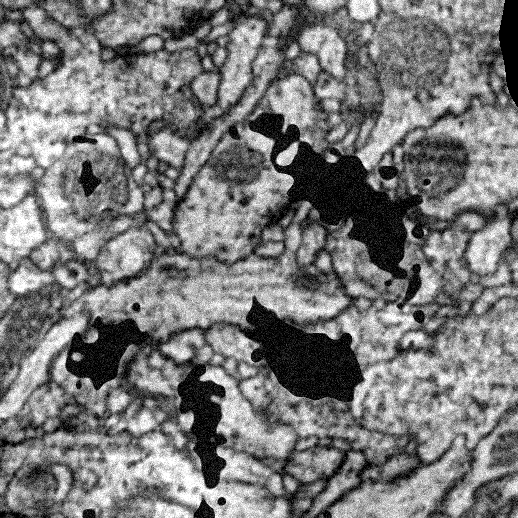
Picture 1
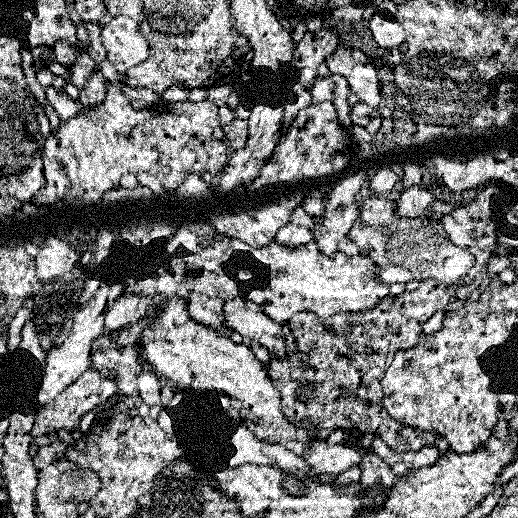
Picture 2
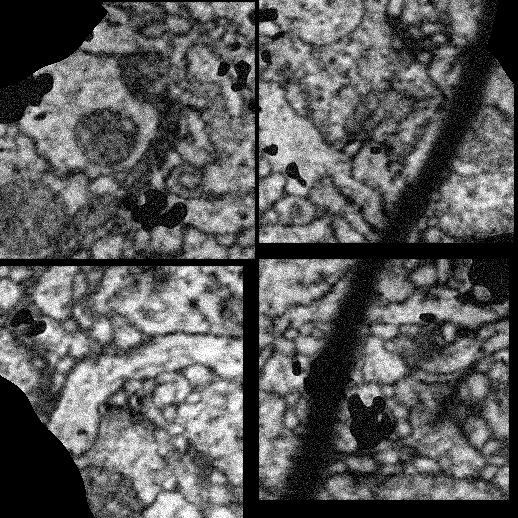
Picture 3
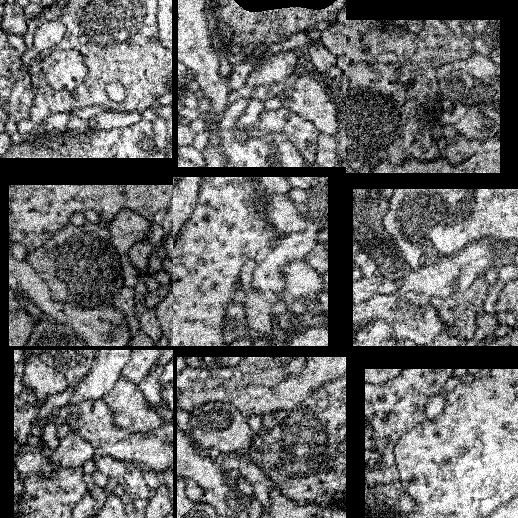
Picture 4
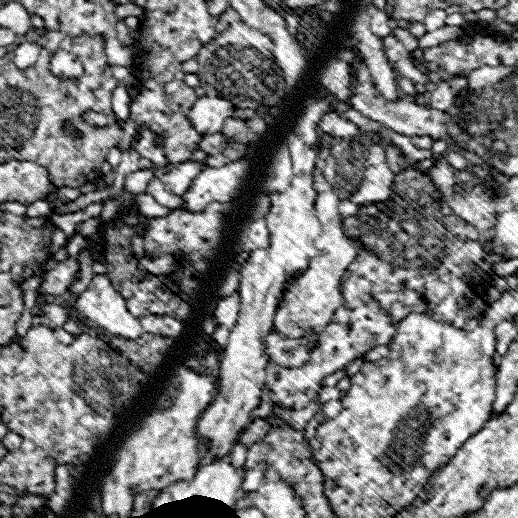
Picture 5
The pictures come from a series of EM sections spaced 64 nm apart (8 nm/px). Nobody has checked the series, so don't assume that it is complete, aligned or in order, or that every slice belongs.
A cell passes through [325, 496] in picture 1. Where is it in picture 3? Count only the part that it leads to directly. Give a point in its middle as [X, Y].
[418, 8]

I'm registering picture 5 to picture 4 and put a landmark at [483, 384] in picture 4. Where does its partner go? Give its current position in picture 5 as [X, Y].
[349, 407]

